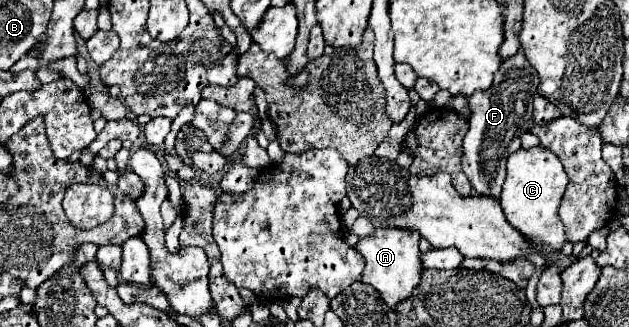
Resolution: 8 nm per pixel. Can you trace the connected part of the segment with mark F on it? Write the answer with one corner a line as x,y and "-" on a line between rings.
523,51
515,57
505,59
503,67
495,73
495,83
487,91
475,91
469,97
473,111
469,119
469,131
463,137
463,171
469,177
477,195
499,199
499,191
505,179
505,163
509,155
521,149
521,135
529,129
533,115
533,95
539,87
537,71
527,63

